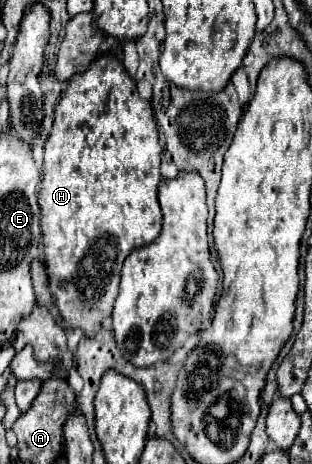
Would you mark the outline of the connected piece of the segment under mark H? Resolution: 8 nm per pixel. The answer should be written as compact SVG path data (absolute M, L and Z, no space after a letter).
M98 54L90 70L70 78L64 96L54 108L54 126L44 146L44 172L38 192L50 292L60 316L70 326L82 328L86 336L94 334L94 326L112 312L124 258L132 250L154 242L160 234L162 214L156 198L162 182L160 162L162 146L150 100L138 96L136 80L130 78L118 54Z

